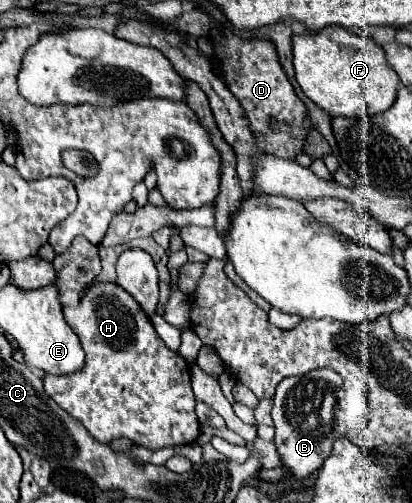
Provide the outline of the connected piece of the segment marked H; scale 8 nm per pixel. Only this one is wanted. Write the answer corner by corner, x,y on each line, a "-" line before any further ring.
93,283
91,289
85,291
77,307
65,307
65,321
81,339
85,349
85,367
79,373
67,375
47,374
43,377
43,387
49,397
65,409
71,417
79,419
87,431
101,443
109,443
117,437
127,437
137,445
145,445
147,449
163,449
177,445
191,445
201,435
201,423
195,413
197,399
191,391
189,365
167,349
167,345
155,333
147,313
139,307
139,303
119,285
115,283

